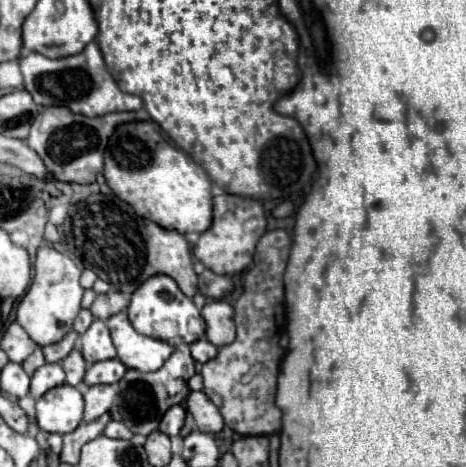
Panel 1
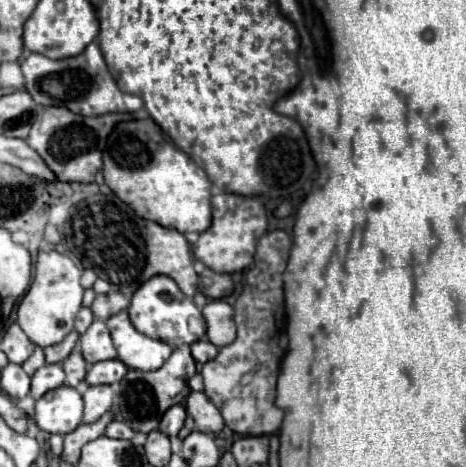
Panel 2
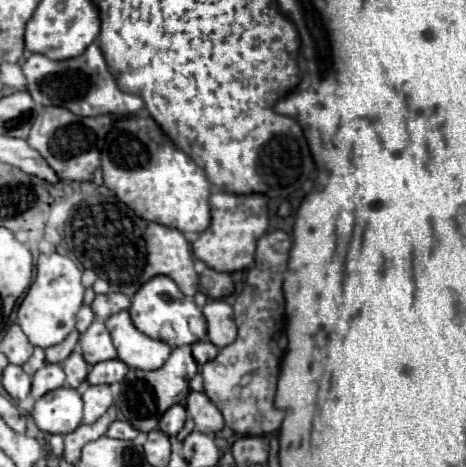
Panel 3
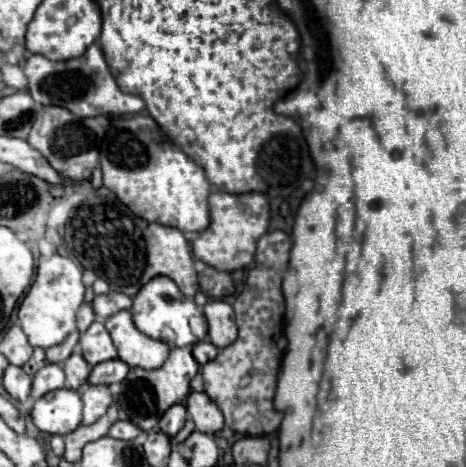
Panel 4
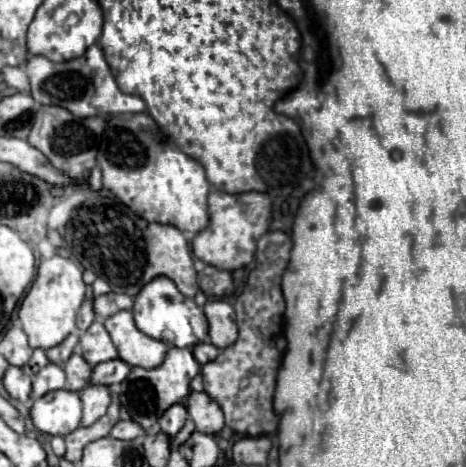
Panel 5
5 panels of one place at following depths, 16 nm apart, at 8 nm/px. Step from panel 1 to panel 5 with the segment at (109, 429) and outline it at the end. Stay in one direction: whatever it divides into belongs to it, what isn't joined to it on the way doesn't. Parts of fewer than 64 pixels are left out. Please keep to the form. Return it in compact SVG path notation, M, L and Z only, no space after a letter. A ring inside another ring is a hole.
M120 420L116 424L116 428L112 428L112 432L110 432L110 436L118 438L118 440L136 440L144 434L146 434L146 430L134 420Z

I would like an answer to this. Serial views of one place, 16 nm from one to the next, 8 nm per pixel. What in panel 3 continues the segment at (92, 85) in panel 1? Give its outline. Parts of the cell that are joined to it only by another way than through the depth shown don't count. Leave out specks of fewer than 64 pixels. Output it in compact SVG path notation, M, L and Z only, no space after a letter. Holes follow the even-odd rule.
M90 44L86 52L78 58L54 62L42 54L30 54L22 70L28 80L30 96L42 106L62 106L76 116L100 116L100 114L136 114L144 110L144 100L134 94L124 94L116 86L102 50L98 44Z

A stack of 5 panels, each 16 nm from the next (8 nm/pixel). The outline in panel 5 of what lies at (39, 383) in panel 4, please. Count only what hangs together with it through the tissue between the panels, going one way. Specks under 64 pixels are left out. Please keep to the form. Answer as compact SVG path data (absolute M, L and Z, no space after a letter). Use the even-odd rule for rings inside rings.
M48 360L48 366L44 366L32 382L32 398L40 398L48 392L62 390L66 386L66 374L64 374L64 364L52 364Z

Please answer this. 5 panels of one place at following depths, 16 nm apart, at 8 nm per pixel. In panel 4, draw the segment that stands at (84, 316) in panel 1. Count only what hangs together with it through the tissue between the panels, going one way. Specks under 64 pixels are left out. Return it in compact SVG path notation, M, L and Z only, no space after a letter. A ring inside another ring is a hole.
M84 302L84 304L80 306L80 310L78 310L76 326L78 326L80 330L84 330L84 328L88 328L94 320L96 320L96 314L92 312L92 304L90 304L90 302Z

